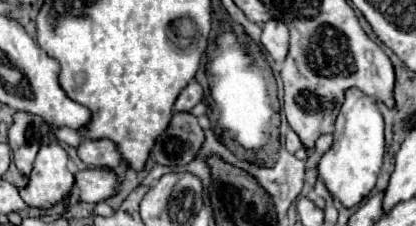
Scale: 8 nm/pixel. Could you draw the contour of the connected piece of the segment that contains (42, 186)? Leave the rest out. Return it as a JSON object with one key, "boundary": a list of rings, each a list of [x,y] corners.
{"boundary":[[[51,142],[37,152],[33,172],[21,190],[21,198],[31,208],[45,210],[69,194],[73,182],[67,152],[57,142]]]}

